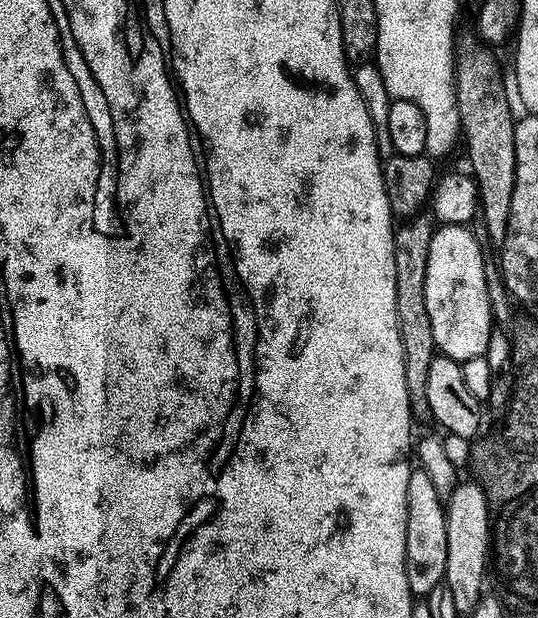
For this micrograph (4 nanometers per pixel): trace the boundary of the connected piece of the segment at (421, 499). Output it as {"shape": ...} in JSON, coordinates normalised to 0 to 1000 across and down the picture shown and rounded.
{"shape":[[[768,759],[758,778],[758,872],[755,874],[755,921],[758,948],[773,964],[794,964],[809,948],[825,942],[829,919],[829,819],[807,790],[799,770],[784,759]]]}

